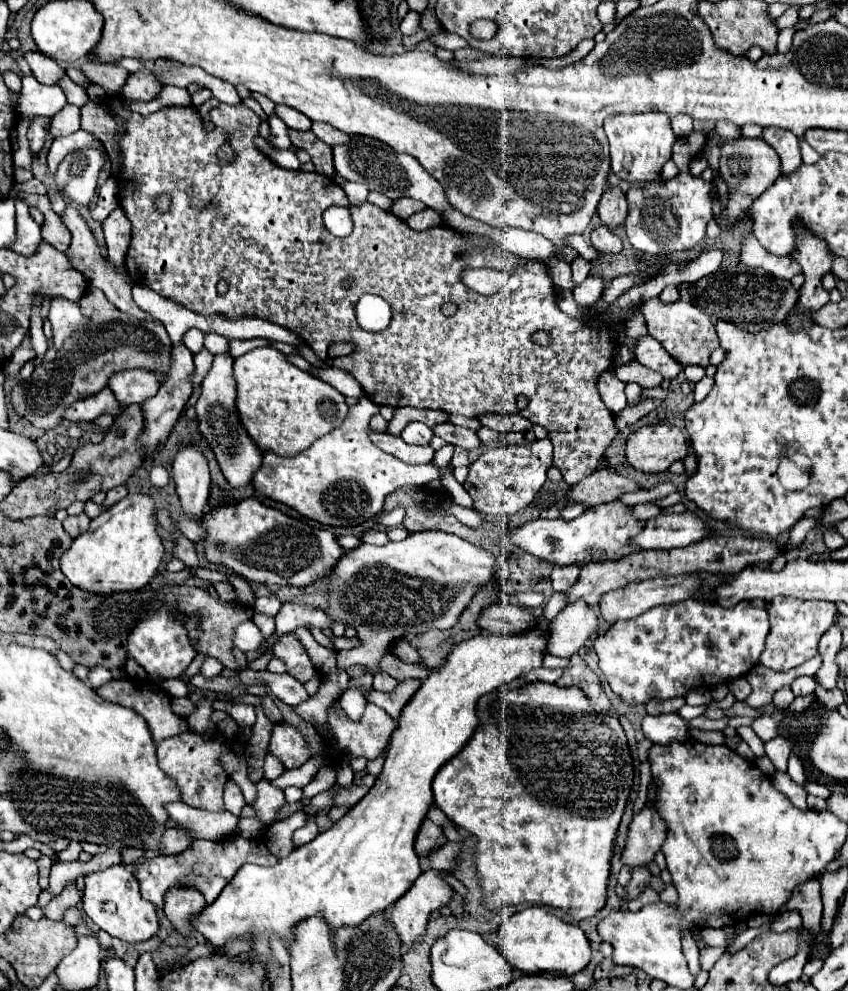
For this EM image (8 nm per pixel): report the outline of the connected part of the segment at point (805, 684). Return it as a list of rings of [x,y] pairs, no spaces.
[[[797,677],[797,679],[791,683],[791,691],[795,693],[795,697],[799,697],[799,695],[809,695],[809,693],[815,691],[815,687],[817,687],[817,683],[815,683],[813,677]]]

